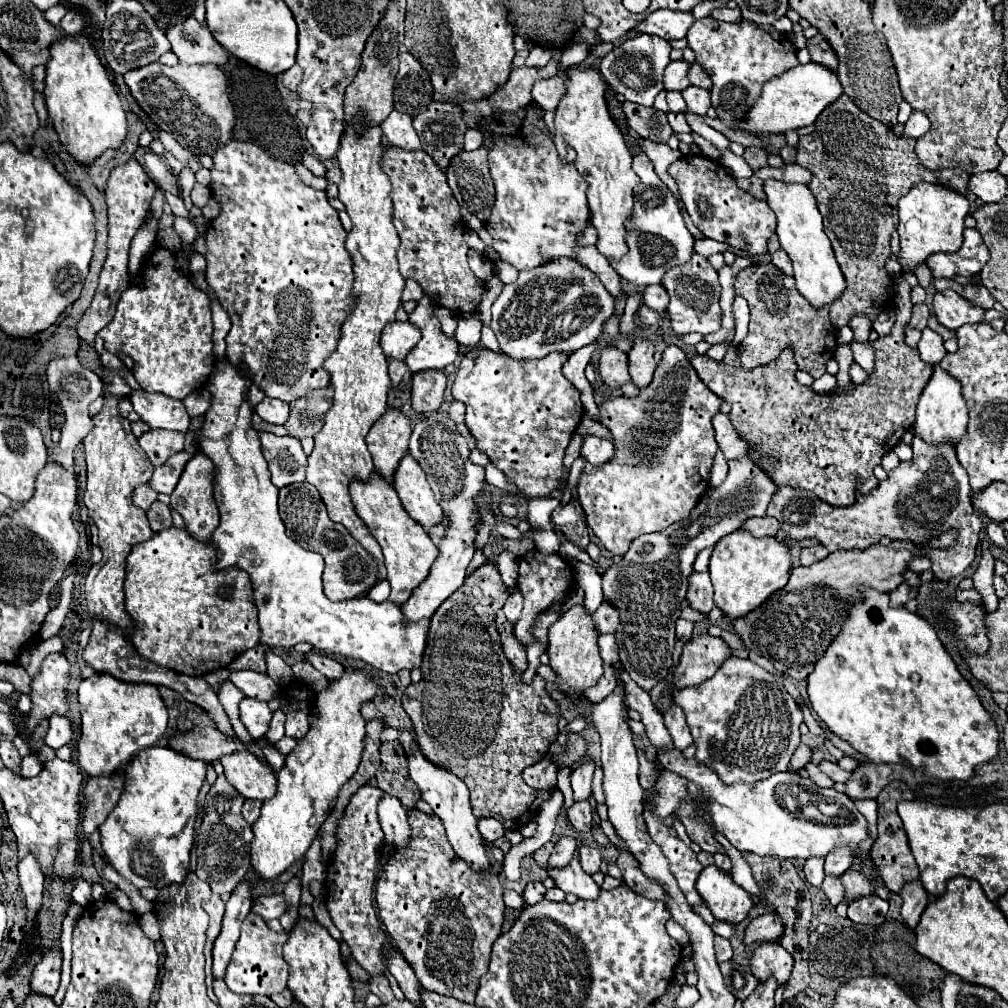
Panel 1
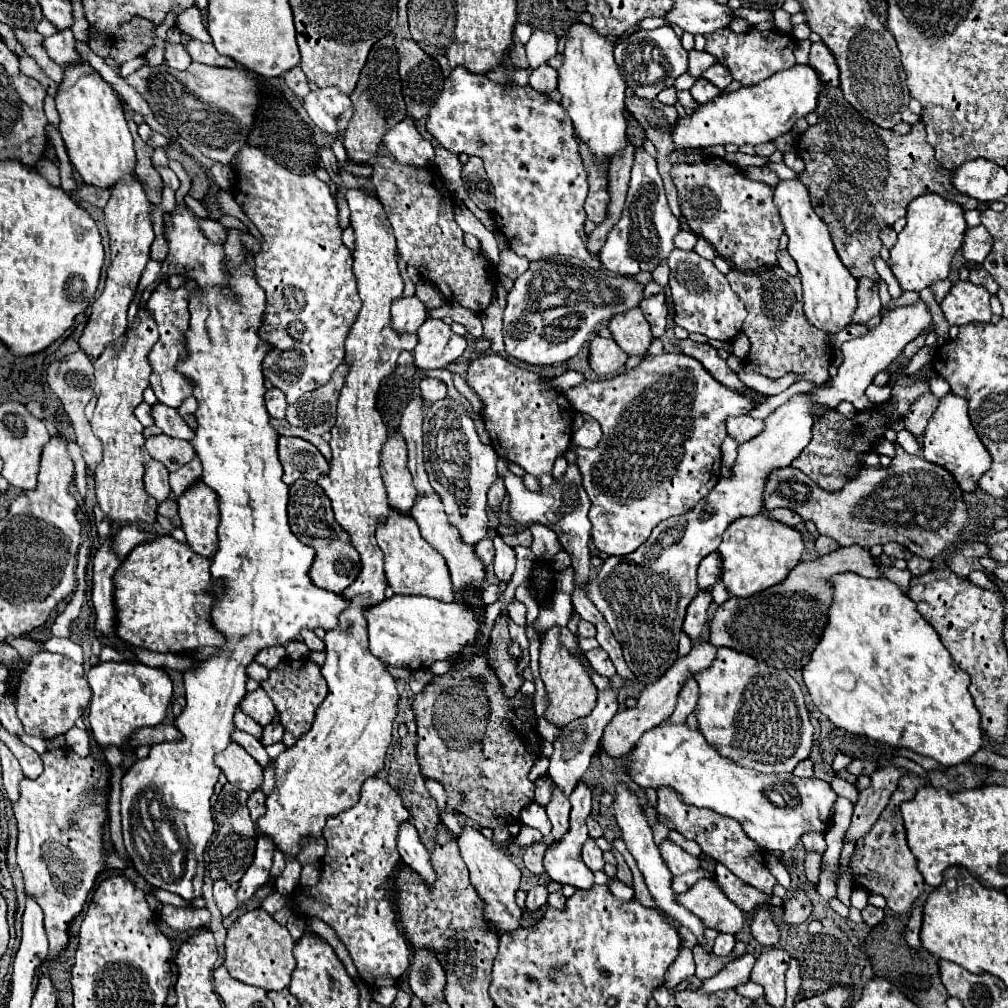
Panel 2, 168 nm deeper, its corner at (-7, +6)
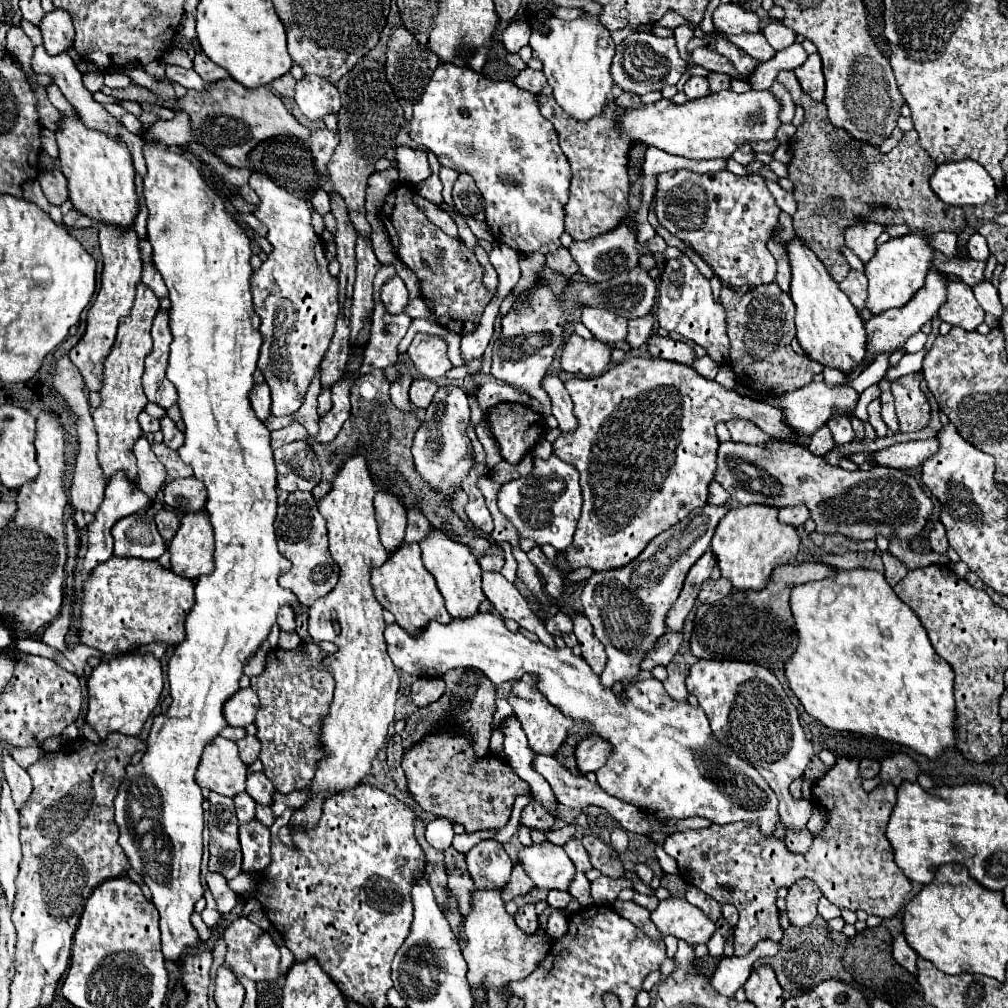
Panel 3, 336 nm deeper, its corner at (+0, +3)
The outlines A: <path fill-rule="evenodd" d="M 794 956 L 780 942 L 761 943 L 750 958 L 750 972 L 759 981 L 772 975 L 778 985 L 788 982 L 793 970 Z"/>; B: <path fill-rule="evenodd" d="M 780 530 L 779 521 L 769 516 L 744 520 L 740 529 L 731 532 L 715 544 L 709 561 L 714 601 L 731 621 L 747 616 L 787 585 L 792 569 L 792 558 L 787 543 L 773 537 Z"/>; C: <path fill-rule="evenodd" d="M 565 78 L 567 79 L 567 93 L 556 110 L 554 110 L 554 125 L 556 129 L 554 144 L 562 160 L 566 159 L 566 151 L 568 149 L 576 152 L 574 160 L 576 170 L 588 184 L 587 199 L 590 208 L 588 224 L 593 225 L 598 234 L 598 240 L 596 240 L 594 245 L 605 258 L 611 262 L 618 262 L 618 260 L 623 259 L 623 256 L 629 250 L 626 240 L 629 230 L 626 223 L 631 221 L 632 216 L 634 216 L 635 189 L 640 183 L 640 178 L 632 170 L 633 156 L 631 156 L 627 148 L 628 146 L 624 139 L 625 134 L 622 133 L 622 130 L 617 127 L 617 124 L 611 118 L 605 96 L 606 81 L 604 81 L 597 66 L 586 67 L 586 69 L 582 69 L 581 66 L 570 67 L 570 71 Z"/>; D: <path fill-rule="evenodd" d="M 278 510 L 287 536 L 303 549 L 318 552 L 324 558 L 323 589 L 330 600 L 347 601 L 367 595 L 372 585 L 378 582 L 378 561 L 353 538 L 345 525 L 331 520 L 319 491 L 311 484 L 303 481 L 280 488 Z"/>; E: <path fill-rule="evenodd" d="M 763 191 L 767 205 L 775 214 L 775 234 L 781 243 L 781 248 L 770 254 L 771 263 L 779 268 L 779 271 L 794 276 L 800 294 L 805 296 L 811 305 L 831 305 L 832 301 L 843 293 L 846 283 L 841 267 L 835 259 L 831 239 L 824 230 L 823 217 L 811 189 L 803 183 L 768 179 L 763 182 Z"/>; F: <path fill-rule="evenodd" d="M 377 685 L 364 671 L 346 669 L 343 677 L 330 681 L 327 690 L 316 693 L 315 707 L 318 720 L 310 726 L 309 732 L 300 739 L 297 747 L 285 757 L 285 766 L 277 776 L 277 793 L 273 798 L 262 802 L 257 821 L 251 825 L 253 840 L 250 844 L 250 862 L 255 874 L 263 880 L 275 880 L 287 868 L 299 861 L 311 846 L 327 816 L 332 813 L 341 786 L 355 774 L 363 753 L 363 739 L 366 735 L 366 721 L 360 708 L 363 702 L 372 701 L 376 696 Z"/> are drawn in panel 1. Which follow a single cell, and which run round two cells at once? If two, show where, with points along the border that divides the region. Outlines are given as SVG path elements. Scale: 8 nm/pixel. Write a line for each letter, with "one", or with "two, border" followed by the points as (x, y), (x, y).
A: one
B: two, border (739, 529), (748, 531), (756, 536), (770, 535), (772, 537)
C: one
D: one
E: two, border (781, 247), (790, 259), (793, 274)
F: one

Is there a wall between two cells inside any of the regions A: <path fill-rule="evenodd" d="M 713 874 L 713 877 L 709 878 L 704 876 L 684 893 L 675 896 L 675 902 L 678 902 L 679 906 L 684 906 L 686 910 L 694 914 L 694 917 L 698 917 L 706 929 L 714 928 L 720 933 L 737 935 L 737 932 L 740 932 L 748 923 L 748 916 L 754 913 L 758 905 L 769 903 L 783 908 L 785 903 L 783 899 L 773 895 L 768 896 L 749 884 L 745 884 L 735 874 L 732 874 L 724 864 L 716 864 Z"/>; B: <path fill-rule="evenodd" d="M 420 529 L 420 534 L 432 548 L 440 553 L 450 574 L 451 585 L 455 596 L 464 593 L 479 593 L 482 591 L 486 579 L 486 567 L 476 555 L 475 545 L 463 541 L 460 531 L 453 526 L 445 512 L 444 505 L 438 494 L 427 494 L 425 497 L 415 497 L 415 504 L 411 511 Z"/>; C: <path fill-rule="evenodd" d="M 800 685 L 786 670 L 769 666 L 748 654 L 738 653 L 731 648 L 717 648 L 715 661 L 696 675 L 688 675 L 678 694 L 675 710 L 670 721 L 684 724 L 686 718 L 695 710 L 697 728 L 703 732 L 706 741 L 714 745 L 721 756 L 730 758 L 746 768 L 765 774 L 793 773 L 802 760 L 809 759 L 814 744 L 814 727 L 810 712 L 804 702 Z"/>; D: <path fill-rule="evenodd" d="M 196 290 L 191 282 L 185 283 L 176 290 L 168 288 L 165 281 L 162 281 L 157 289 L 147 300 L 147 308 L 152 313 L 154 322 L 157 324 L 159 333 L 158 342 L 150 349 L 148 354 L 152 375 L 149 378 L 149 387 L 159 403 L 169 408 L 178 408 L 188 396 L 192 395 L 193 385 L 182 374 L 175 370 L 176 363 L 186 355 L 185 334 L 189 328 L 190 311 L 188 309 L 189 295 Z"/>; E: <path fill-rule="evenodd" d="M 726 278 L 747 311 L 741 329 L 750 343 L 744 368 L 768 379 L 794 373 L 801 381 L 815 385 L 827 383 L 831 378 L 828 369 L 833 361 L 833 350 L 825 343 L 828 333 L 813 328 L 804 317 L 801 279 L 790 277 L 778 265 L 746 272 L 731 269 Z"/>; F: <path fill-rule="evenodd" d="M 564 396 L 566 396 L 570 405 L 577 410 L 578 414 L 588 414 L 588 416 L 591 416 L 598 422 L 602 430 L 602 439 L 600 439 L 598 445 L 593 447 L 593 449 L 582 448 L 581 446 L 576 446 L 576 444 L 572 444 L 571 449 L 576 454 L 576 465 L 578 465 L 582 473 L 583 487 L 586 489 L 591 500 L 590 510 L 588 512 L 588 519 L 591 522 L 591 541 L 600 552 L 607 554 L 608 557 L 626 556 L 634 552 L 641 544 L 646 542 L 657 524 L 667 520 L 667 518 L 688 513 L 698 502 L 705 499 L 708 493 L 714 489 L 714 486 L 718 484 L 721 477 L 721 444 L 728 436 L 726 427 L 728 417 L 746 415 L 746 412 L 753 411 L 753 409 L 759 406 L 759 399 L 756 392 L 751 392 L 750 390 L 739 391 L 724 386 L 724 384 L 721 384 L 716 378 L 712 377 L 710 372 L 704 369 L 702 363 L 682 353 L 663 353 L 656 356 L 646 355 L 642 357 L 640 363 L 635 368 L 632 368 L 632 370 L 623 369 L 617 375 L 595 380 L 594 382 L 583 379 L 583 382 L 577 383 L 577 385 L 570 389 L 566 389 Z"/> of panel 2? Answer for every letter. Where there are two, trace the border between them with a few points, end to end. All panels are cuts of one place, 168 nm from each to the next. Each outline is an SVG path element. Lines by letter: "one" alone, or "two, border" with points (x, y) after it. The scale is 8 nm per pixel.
A: two, border (713, 876), (719, 889), (747, 916)
B: one
C: two, border (694, 675), (693, 677), (698, 686), (698, 699), (695, 709)
D: one
E: one
F: one

